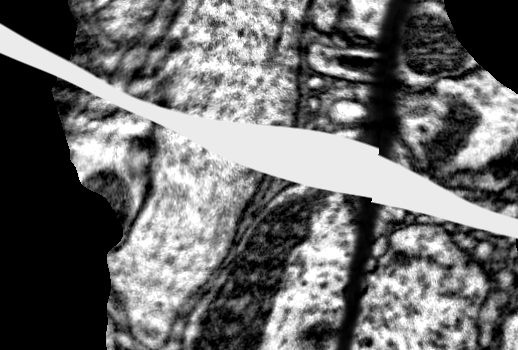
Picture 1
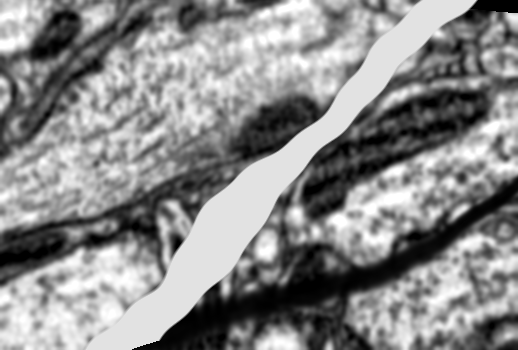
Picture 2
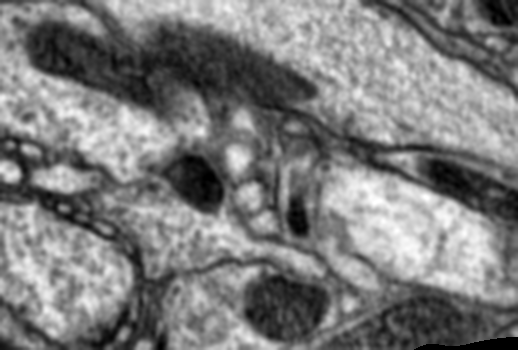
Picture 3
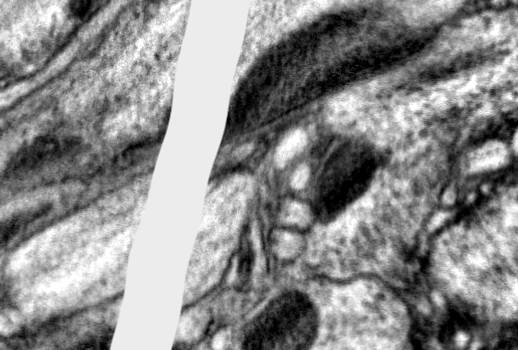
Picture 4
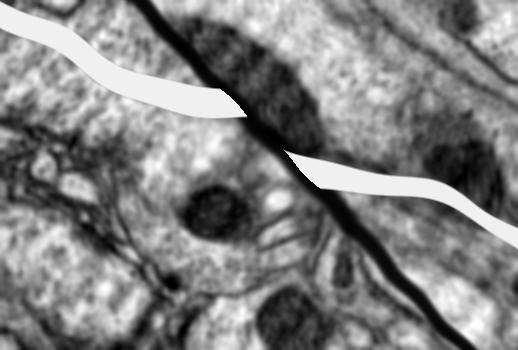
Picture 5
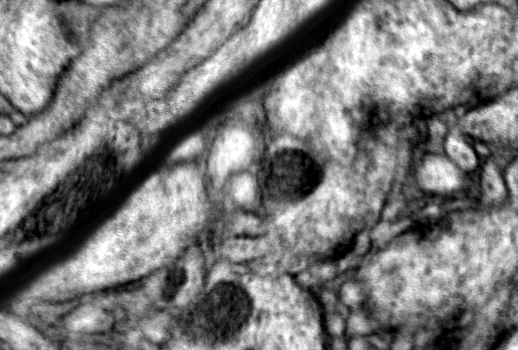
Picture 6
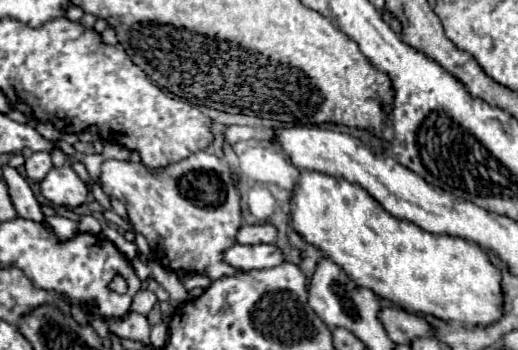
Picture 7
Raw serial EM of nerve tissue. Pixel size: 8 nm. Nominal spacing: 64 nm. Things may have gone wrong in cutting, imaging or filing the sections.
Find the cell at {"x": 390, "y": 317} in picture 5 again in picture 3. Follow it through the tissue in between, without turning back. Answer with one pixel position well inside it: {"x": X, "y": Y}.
{"x": 182, "y": 220}

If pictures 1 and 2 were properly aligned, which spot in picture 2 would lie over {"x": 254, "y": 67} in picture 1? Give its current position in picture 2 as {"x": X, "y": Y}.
{"x": 177, "y": 137}

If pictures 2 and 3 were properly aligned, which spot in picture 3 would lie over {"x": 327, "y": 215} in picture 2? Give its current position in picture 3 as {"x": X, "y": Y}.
{"x": 173, "y": 133}

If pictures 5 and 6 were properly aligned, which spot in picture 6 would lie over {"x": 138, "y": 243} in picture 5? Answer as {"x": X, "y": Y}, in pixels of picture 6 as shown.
{"x": 372, "y": 214}

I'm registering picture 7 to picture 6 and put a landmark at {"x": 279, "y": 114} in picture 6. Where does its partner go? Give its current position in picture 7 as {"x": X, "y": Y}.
{"x": 210, "y": 138}

